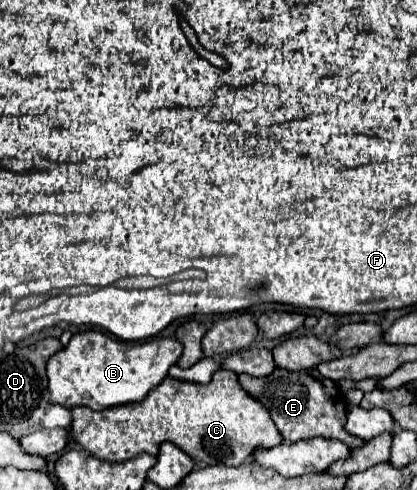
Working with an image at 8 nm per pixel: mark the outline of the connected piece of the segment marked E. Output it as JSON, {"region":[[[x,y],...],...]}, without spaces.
{"region":[[[275,368],[275,372],[265,378],[241,374],[239,382],[253,398],[263,402],[263,406],[271,412],[271,418],[277,424],[279,432],[289,442],[299,442],[299,440],[321,436],[321,438],[337,438],[345,442],[349,448],[359,448],[365,444],[365,440],[355,438],[349,432],[345,432],[343,428],[345,426],[345,398],[339,386],[335,382],[327,382],[325,378],[321,378],[317,370],[315,372],[313,370],[291,372],[291,370]]]}

